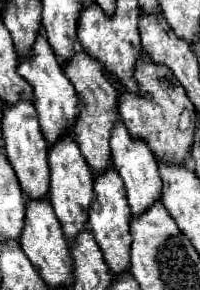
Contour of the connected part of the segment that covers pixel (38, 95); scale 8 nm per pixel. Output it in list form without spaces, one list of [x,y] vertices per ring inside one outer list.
[[[37,34],[35,44],[31,48],[31,54],[19,58],[17,74],[33,88],[33,104],[35,104],[35,110],[39,114],[39,124],[41,124],[43,136],[47,138],[49,144],[55,142],[59,138],[59,134],[73,128],[75,114],[79,114],[79,108],[77,108],[79,100],[77,100],[77,92],[71,86],[71,82],[67,82],[67,78],[63,76],[63,70],[57,62],[57,56],[55,56],[55,52],[49,46],[45,36]]]

